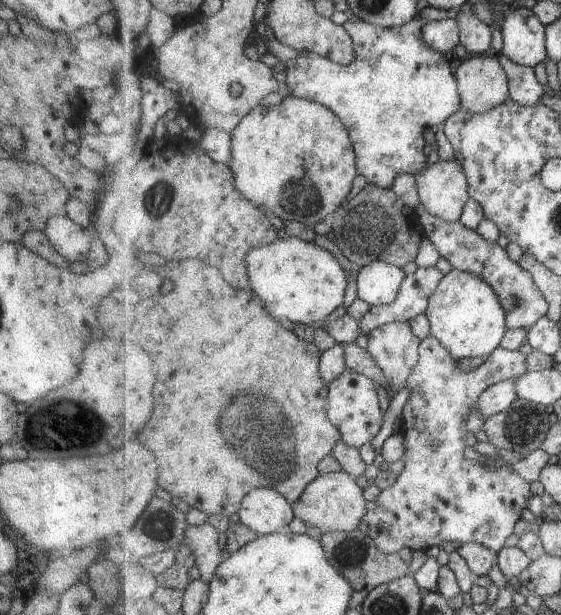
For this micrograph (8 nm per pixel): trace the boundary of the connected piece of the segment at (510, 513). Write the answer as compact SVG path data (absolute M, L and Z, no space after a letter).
M430 335L429 338L425 338L420 341L420 343L419 361L415 366L414 372L409 376L409 383L407 384L407 388L410 390L410 397L402 411L403 426L401 431L405 435L405 447L407 450L406 463L404 464L405 467L397 477L397 481L394 483L393 487L382 490L382 493L380 493L380 497L378 497L376 502L370 501L368 503L368 514L365 516L365 519L362 519L359 529L378 547L378 549L386 554L397 555L398 551L401 549L426 552L429 547L439 546L440 543L447 541L459 542L462 545L478 543L486 545L487 547L490 547L491 550L498 553L504 548L504 545L506 545L508 537L514 534L516 523L521 521L521 514L528 508L528 505L530 505L530 501L532 501L532 497L534 497L535 494L534 491L532 491L532 487L530 487L530 483L526 481L526 479L523 479L522 475L515 474L509 465L503 463L498 458L490 457L490 460L493 460L494 463L489 462L489 464L486 462L480 463L478 462L478 459L470 459L470 446L472 446L473 439L472 434L468 431L468 427L466 427L466 415L468 416L473 411L477 411L477 404L481 401L481 396L494 385L497 385L499 382L522 378L529 371L527 369L527 355L524 355L522 351L499 348L493 352L493 355L488 356L486 362L483 365L480 365L475 371L462 372L458 368L458 360L450 354L449 349L444 347L438 339L435 339Z

